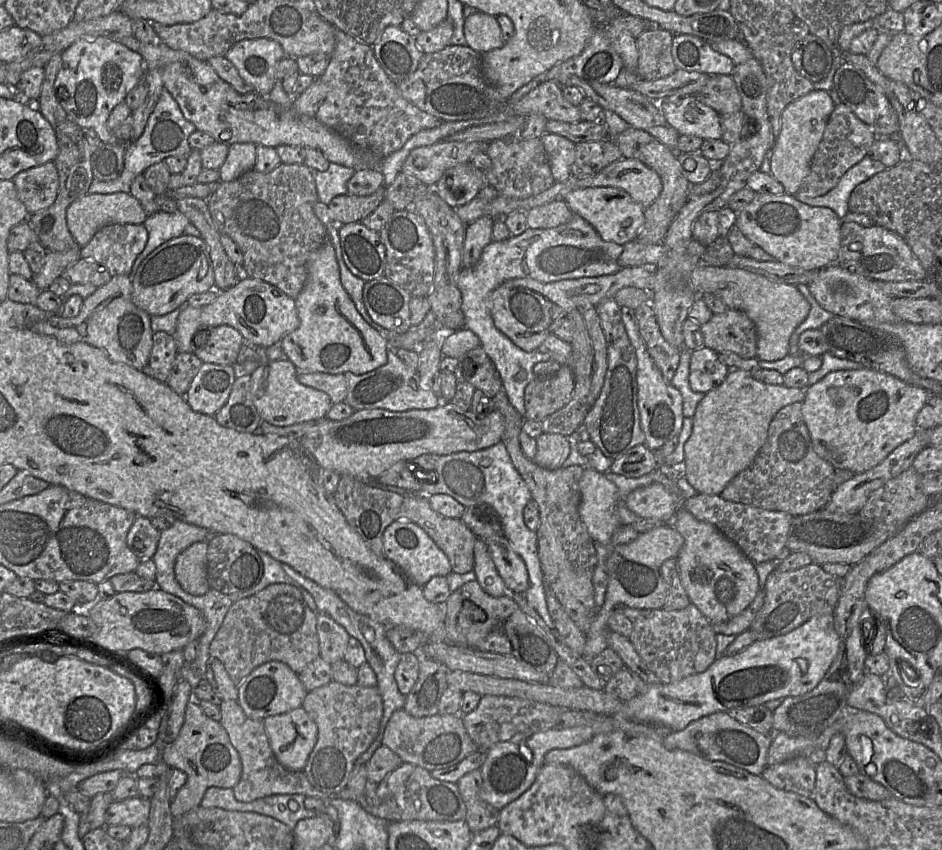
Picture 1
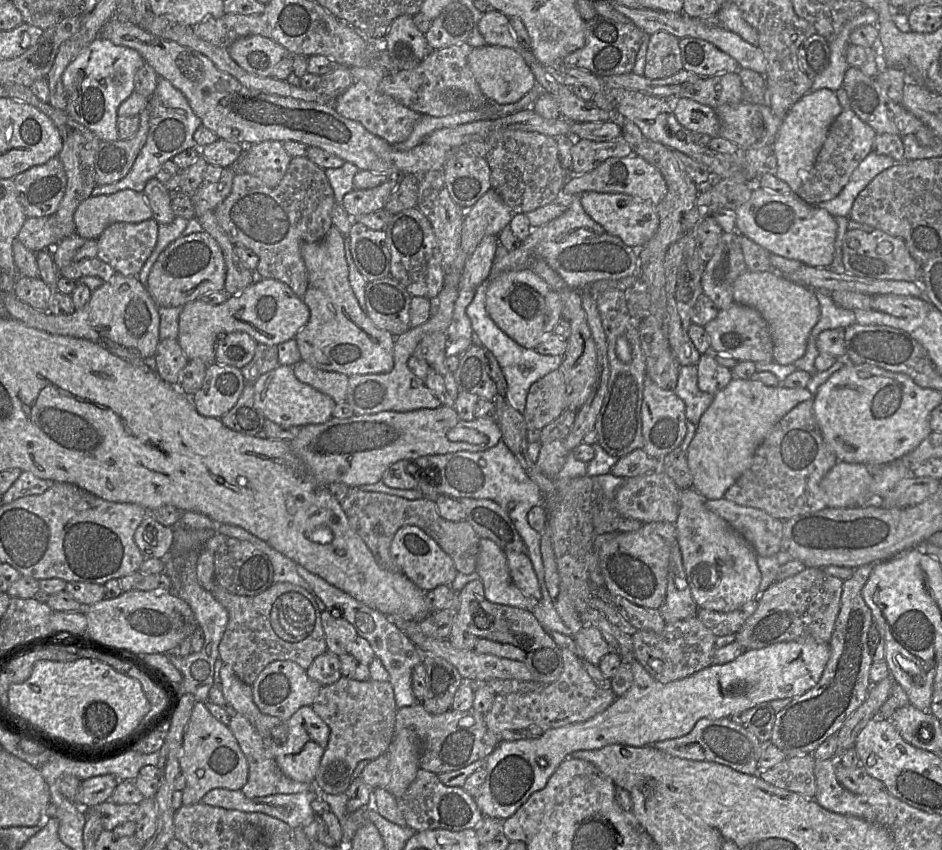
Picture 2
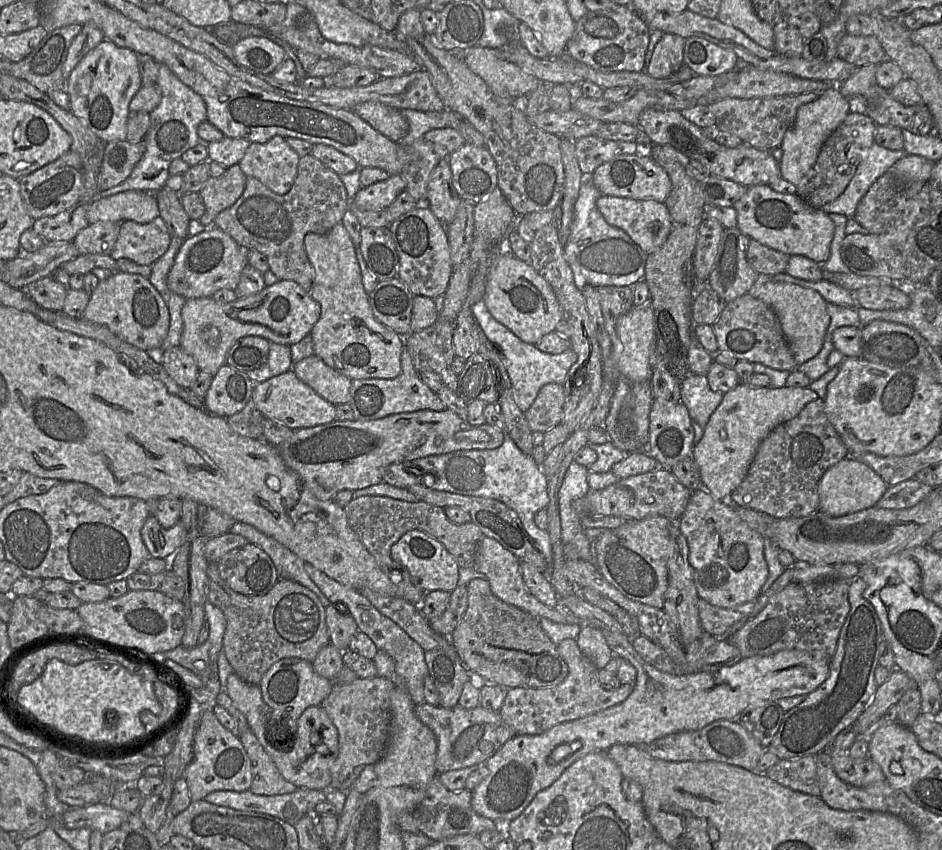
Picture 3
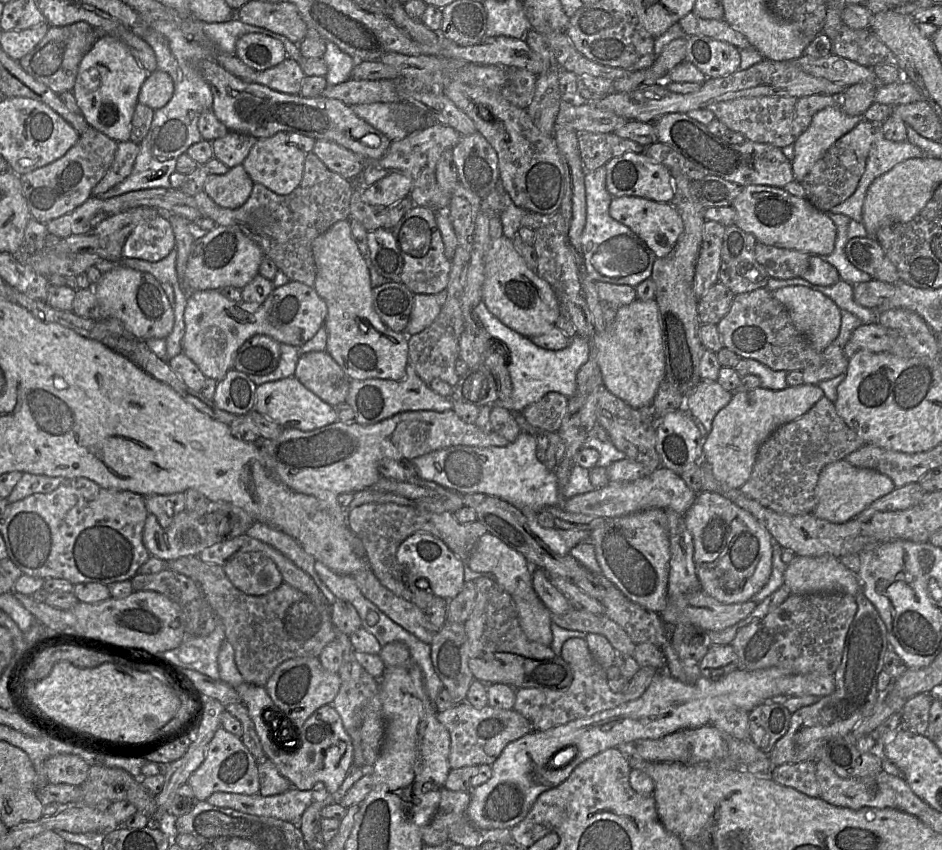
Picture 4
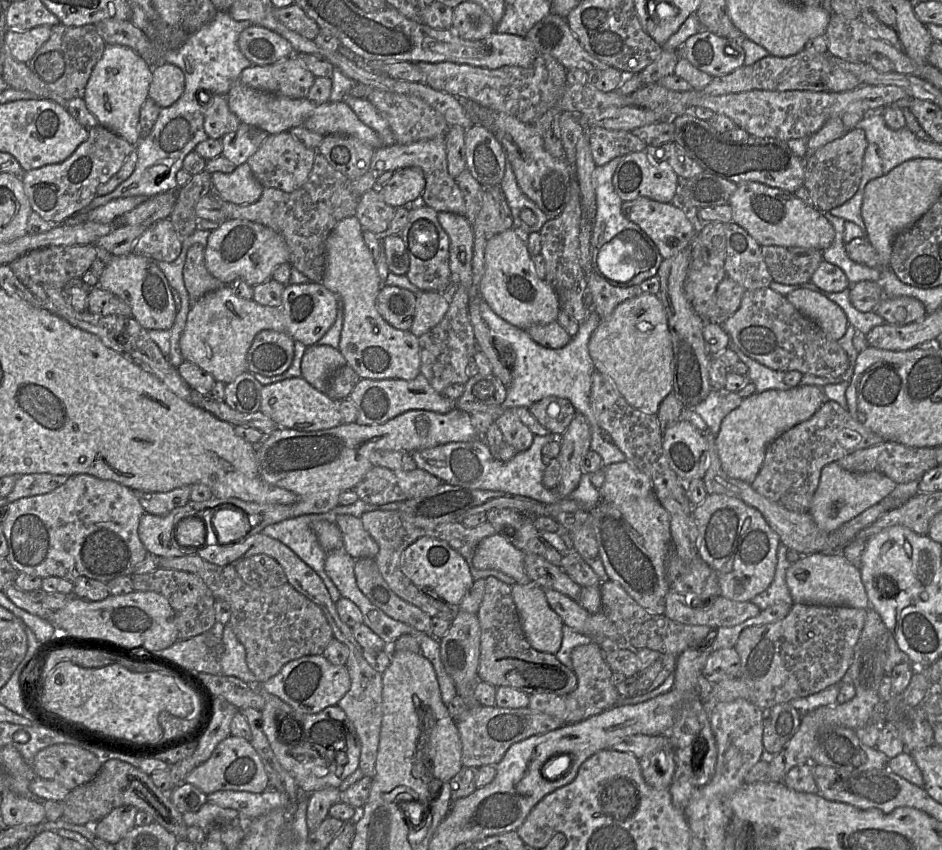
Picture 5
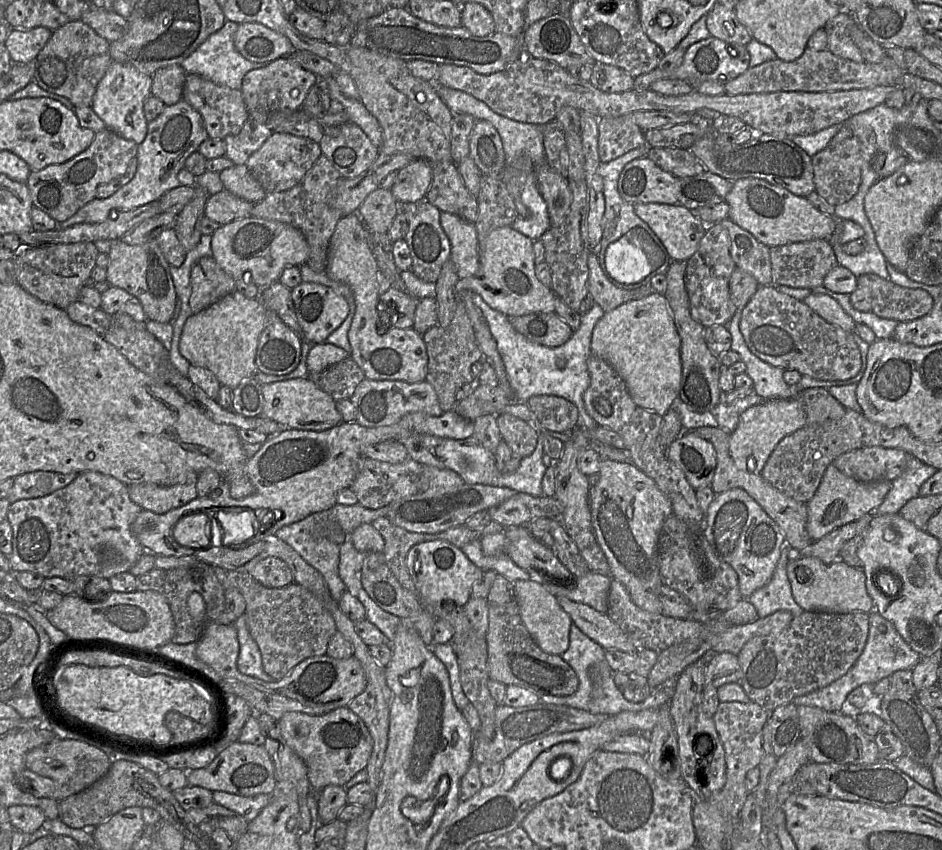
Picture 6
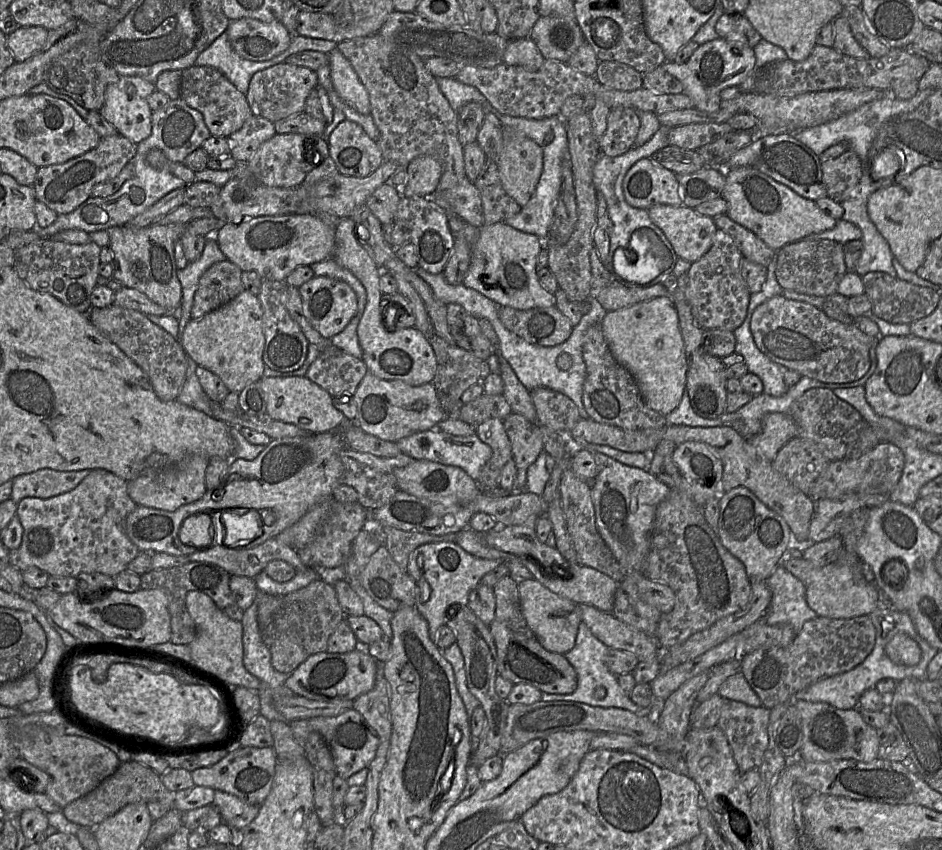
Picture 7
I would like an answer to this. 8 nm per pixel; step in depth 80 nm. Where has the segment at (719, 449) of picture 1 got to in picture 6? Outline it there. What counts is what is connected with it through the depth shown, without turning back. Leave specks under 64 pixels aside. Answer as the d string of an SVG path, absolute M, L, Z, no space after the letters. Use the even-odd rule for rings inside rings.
M797 398L766 400L741 414L737 427L730 433L730 455L739 469L761 474L778 443L806 424L805 410Z

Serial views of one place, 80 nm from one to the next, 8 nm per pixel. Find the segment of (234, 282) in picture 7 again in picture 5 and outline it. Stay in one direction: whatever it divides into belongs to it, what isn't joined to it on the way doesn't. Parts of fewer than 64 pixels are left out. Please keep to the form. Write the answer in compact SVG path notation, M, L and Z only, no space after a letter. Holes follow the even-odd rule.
M194 244L187 252L183 266L183 280L189 294L190 308L201 297L215 291L224 284L212 276L205 267L204 246Z

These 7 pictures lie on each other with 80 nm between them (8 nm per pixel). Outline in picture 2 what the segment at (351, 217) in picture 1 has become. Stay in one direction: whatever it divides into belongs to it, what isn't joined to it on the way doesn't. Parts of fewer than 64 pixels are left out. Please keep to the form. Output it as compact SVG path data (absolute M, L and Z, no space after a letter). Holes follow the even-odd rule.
M389 176L384 183L374 188L354 189L342 198L340 205L352 218L383 209L398 181L399 177Z

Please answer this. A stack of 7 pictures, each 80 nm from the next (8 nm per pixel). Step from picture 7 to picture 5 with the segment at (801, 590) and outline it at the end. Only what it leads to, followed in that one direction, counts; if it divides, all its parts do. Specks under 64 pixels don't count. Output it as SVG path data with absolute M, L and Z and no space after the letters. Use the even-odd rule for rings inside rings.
M780 542L777 550L777 565L772 583L764 592L750 600L760 611L777 603L787 603L790 606L794 604L786 583L786 571L791 565L787 560L788 550L789 549Z

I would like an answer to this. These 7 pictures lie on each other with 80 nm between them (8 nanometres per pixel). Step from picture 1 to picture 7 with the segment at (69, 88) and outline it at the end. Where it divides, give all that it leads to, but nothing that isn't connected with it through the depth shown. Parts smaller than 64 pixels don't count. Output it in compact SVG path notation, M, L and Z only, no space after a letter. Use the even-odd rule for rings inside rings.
M121 76L117 82L107 87L104 104L98 112L117 129L120 135L138 144L147 139L152 131L152 110L148 104L148 97L154 91L155 84L143 78Z

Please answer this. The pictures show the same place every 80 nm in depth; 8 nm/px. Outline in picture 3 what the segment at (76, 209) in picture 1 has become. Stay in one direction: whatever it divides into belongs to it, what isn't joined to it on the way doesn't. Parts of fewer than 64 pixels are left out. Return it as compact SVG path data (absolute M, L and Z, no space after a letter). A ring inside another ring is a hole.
M128 190L111 196L107 196L89 203L87 219L91 224L97 222L133 221L137 223L148 223L159 217L157 201L153 193L138 190Z

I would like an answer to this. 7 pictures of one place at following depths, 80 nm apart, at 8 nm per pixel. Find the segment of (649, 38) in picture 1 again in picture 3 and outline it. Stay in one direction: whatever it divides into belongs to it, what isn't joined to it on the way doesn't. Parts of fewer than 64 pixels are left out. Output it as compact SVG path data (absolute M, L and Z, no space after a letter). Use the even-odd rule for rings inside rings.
M664 33L653 50L645 72L656 79L676 74L684 65L685 39L679 35Z

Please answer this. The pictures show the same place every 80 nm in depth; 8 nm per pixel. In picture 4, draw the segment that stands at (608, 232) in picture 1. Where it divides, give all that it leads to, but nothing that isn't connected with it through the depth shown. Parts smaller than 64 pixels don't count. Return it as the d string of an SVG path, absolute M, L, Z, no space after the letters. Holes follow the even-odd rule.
M636 196L613 197L609 206L609 214L614 220L627 226L637 234L657 258L667 256L683 232L682 218L671 202L661 203Z

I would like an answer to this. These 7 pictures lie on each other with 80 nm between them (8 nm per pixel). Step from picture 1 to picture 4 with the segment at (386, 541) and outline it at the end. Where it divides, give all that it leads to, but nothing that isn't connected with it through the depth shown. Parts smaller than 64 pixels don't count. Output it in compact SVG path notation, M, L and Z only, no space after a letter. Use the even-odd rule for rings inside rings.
M425 532L406 538L396 552L398 563L405 569L409 582L447 601L455 598L465 585L465 563L441 539Z

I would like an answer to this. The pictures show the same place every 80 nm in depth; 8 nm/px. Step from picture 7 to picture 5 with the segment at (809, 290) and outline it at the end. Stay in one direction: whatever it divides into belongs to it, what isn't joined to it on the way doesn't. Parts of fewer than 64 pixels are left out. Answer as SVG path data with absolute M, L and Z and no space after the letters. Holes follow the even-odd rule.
M761 246L761 254L774 281L802 284L811 281L823 259L823 251L795 246Z

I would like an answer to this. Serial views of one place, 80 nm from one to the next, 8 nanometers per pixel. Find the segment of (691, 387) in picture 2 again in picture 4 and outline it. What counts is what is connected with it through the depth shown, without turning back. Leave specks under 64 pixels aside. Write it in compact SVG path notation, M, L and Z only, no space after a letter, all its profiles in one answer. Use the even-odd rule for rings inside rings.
M702 380L691 394L685 396L685 404L691 416L698 419L708 434L716 414L729 404L733 392L725 390L716 381Z

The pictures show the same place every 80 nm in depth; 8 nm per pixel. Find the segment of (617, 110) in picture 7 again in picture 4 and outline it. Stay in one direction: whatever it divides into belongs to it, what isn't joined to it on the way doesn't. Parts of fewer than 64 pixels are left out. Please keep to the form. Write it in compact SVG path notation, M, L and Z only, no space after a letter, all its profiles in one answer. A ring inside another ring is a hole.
M584 132L578 136L578 150L585 171L596 170L628 152L644 153L646 147L614 133Z

